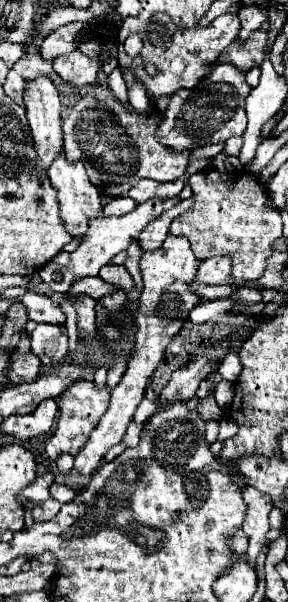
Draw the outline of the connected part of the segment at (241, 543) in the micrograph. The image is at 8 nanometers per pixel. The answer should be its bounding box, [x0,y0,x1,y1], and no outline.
[229,531,249,555]

